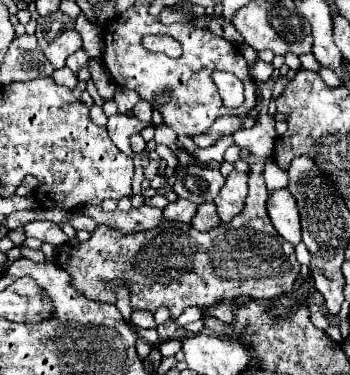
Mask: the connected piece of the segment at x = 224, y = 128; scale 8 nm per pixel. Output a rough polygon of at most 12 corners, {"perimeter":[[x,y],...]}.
{"perimeter":[[219,117],[209,131],[193,137],[195,145],[211,147],[233,135],[239,117]]}

